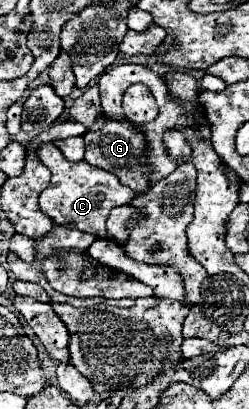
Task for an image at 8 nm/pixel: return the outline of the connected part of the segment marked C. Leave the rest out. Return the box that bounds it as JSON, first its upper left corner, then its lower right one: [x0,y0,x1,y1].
[36,142,134,238]

